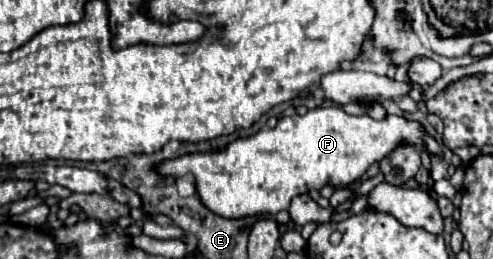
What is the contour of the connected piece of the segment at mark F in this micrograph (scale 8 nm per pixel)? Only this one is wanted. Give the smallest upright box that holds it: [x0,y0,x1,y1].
[159,105,443,219]

